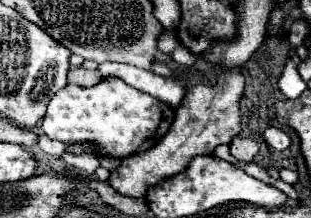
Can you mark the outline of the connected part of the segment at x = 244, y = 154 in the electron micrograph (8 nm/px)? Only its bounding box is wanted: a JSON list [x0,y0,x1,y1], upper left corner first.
[230,136,258,160]

